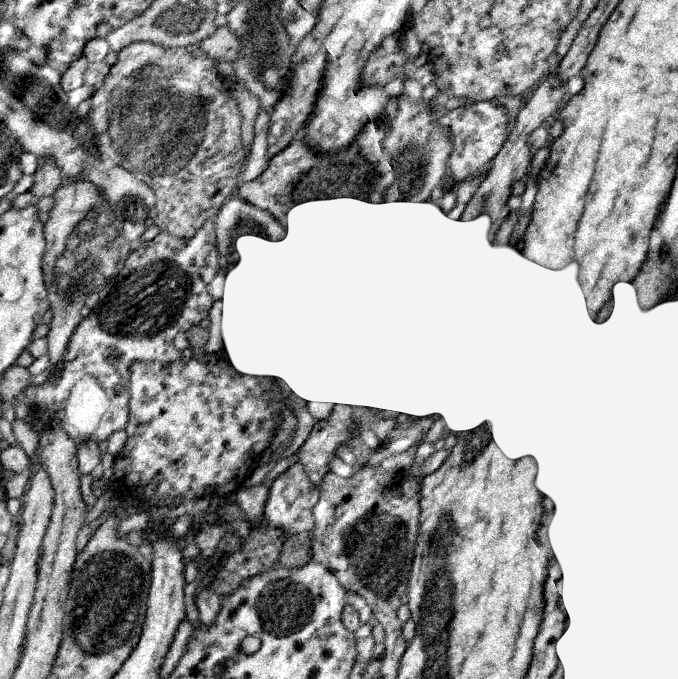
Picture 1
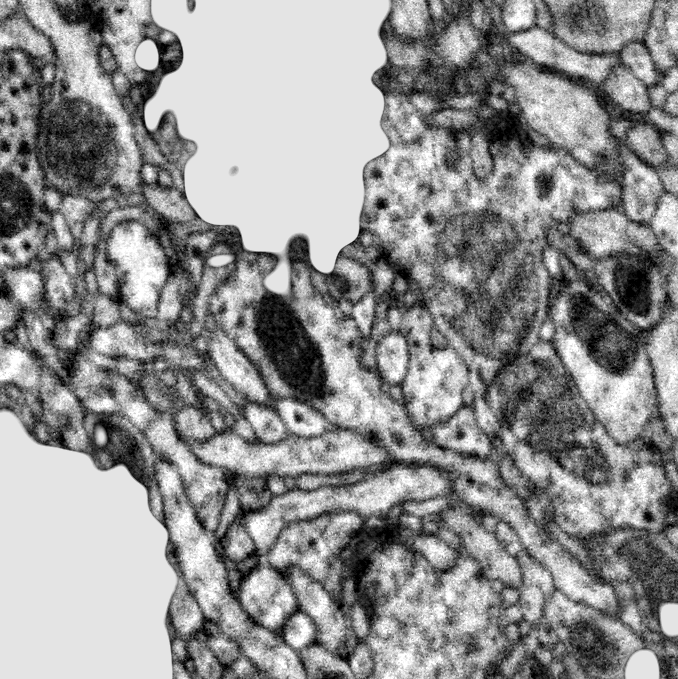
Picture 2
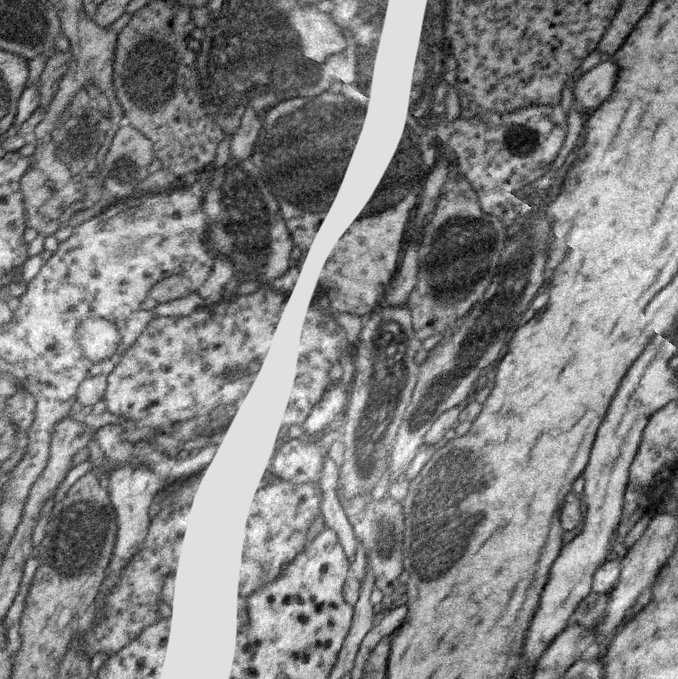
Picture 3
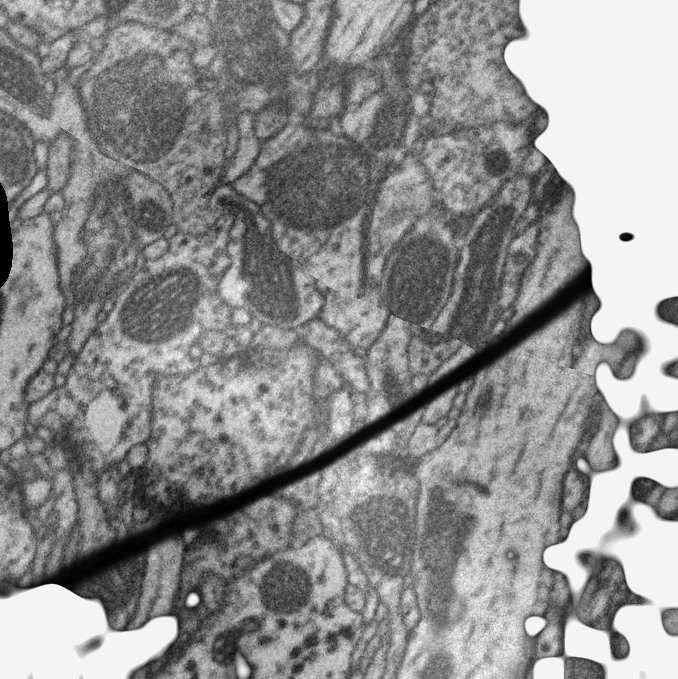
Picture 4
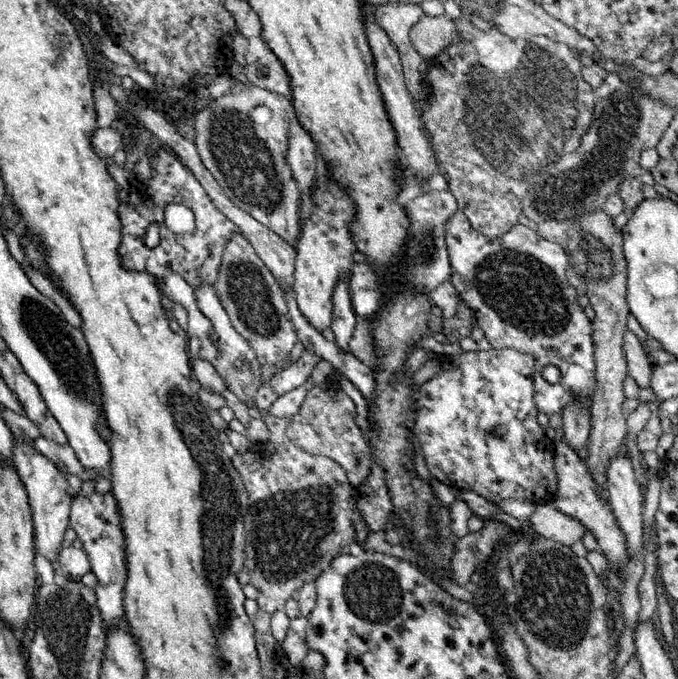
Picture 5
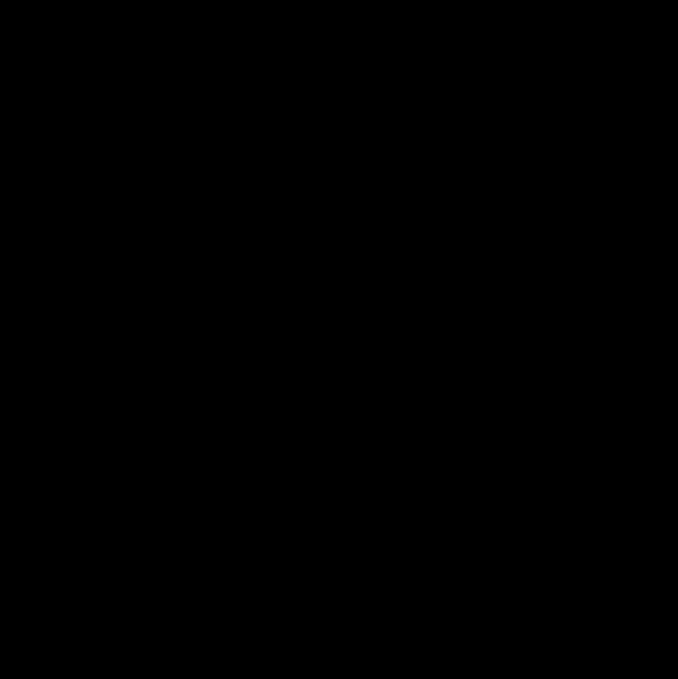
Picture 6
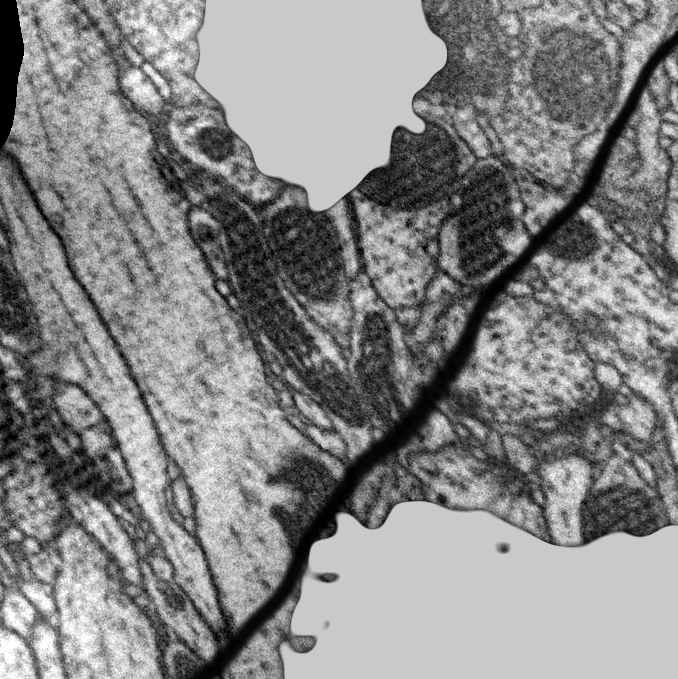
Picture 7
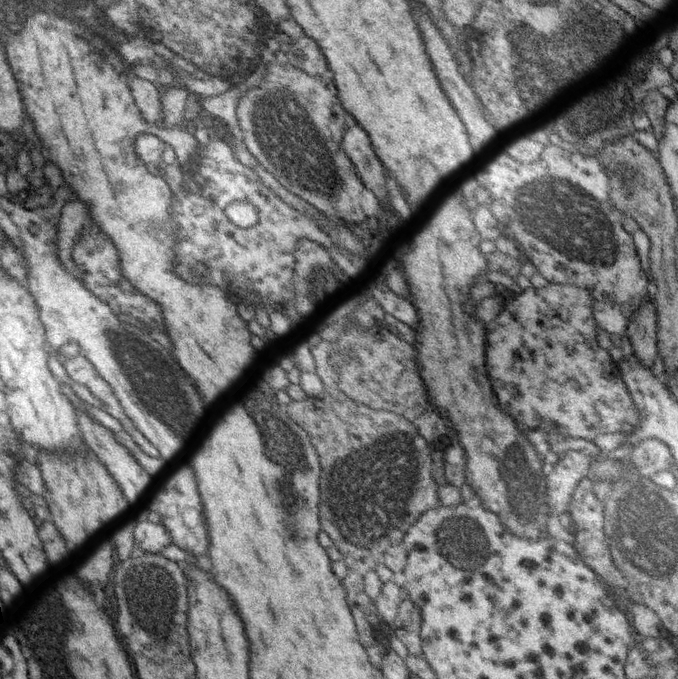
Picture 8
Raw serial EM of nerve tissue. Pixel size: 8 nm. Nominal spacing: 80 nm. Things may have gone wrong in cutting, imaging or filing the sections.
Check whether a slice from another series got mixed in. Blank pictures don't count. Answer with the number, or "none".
2

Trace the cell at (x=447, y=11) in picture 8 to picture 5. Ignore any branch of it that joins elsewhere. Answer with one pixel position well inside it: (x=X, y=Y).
(x=429, y=36)

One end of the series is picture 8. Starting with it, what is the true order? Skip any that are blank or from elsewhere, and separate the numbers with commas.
8, 5, 1, 4, 7, 3

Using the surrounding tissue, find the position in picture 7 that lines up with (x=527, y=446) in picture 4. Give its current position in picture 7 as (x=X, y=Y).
(x=221, y=445)

